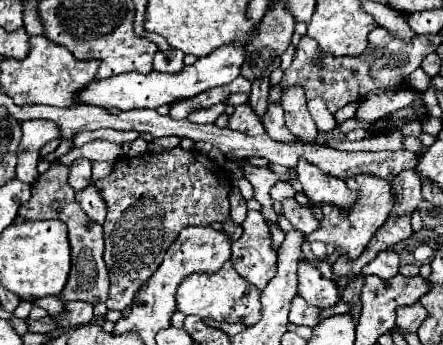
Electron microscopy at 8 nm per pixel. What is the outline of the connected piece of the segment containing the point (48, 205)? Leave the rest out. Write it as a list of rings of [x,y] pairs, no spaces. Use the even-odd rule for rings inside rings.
[[[53,160],[49,170],[37,178],[33,184],[31,200],[27,200],[19,208],[19,216],[25,220],[47,220],[47,218],[59,218],[69,228],[69,244],[71,244],[71,274],[65,290],[59,294],[61,300],[83,300],[83,302],[105,302],[109,292],[109,272],[103,262],[103,226],[93,222],[79,202],[75,200],[75,190],[67,182],[69,166],[61,164],[59,160]]]

